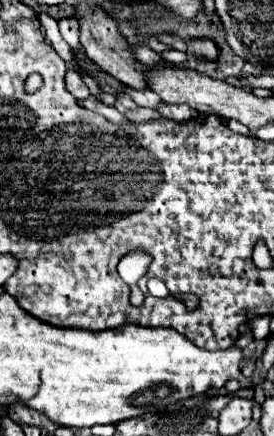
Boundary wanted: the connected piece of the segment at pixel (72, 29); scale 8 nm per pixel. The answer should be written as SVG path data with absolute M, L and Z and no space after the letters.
M74 17L62 18L58 21L60 33L72 48L76 49L80 46L79 34L80 34L80 22Z

